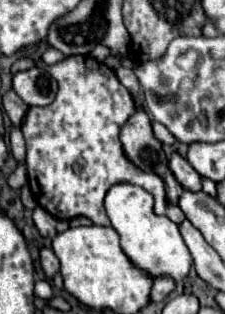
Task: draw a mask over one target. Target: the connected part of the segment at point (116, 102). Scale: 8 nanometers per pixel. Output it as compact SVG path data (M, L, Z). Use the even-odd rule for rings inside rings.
M89 55L67 57L61 63L49 65L47 71L57 79L59 93L51 105L29 107L21 131L27 141L27 171L29 187L37 203L55 219L87 217L95 225L109 225L103 197L119 183L139 185L155 199L155 213L169 217L181 225L185 215L179 207L167 207L165 185L159 175L143 173L131 165L119 141L119 131L135 113L131 93L119 83L113 69L95 61Z

